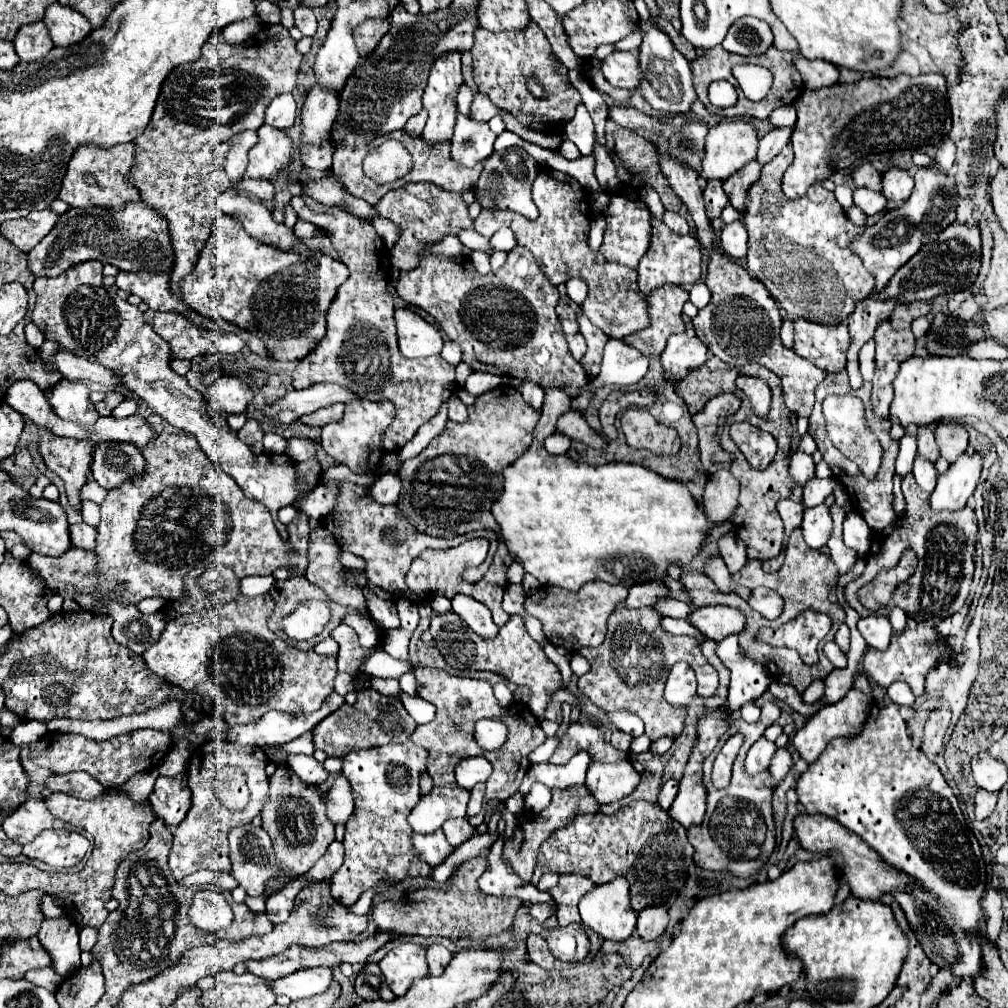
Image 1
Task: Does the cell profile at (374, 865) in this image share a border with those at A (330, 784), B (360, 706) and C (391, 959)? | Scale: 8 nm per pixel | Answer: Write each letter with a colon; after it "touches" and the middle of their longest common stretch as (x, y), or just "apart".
A: touches (351, 794)
B: touches (376, 746)
C: apart

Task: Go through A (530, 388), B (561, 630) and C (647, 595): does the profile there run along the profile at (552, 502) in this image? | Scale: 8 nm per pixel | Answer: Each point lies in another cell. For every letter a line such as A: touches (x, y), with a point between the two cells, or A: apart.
A: touches (543, 399)
B: touches (589, 581)
C: touches (646, 581)

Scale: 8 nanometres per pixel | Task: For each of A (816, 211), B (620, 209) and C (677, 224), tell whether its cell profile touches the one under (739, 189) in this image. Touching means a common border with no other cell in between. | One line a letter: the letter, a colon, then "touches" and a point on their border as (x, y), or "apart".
A: touches (748, 190)
B: apart
C: apart

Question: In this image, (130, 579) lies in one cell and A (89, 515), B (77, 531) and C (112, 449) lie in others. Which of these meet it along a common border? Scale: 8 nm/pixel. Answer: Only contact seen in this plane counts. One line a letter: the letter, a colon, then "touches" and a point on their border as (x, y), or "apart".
A: touches (99, 515)
B: touches (95, 538)
C: touches (133, 475)

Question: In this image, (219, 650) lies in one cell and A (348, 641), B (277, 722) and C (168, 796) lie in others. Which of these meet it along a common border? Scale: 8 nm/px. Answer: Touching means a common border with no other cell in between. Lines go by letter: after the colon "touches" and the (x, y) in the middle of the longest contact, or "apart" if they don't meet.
A: touches (336, 664)
B: touches (283, 711)
C: apart

